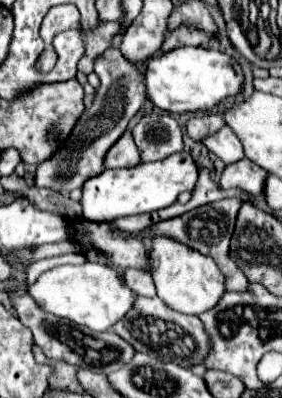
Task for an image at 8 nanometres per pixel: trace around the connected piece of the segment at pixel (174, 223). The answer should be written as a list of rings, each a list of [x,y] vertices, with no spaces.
[[[228,197],[228,199],[220,199],[216,203],[208,203],[202,205],[198,209],[192,209],[180,217],[168,219],[168,221],[160,221],[156,225],[152,225],[152,229],[148,231],[148,235],[170,235],[172,239],[178,239],[180,243],[200,251],[202,255],[210,255],[216,265],[220,267],[220,271],[224,273],[226,281],[226,291],[248,291],[248,279],[244,277],[244,273],[234,265],[234,261],[228,257],[228,245],[230,245],[230,237],[234,231],[234,223],[236,223],[236,215],[242,207],[242,201],[238,197]]]

